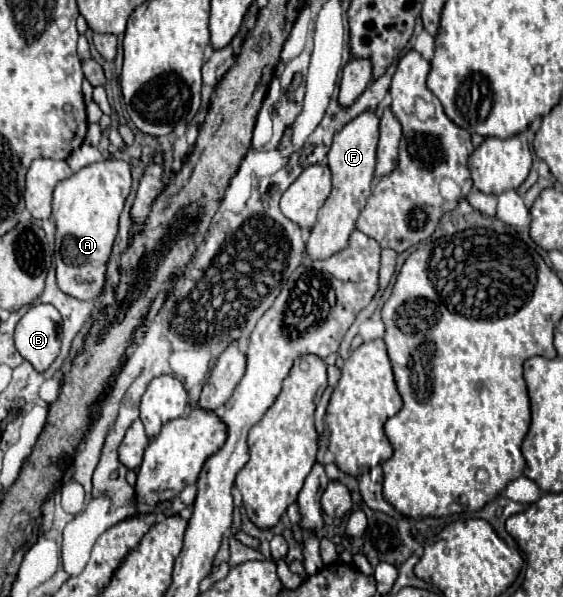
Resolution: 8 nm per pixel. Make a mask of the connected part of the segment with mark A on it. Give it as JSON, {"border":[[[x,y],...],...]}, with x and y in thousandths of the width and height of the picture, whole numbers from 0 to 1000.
{"border":[[[187,266],[147,280],[123,300],[108,303],[94,320],[98,387],[98,444],[101,477],[133,501],[169,501],[187,481],[187,451],[208,397],[208,370],[222,333],[233,320],[229,273],[215,266]]]}

